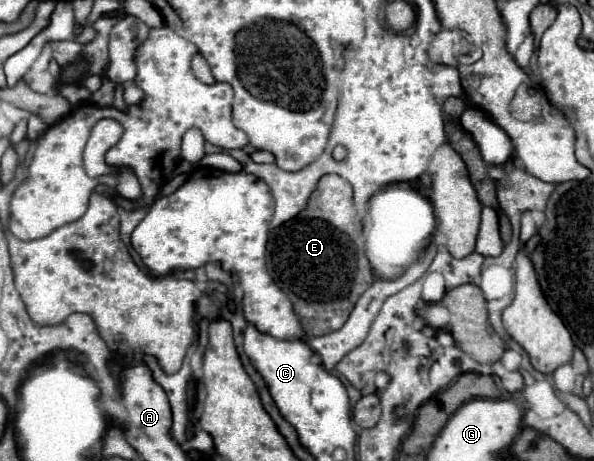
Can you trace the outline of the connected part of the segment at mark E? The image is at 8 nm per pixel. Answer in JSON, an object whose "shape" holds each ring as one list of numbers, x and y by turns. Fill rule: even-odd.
{"shape":[[325,175,311,199,301,215,283,227,273,229,267,243,267,269,275,283,291,299,305,335,319,337,337,331,347,321,347,315,353,311,359,295,363,295,367,285,373,281,373,273,369,263,363,263,363,253,353,243,353,237,331,227,331,223,345,221,347,211,353,221,353,203,345,203,353,201,351,185,339,175],[319,219,327,223,319,223]]}

